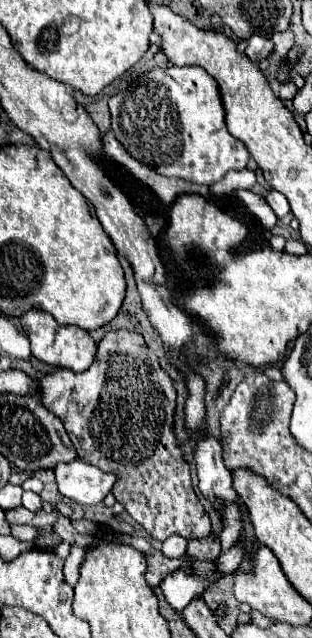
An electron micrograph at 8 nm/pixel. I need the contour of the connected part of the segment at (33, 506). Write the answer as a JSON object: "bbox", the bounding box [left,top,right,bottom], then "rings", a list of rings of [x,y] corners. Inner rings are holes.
{"bbox":[23,492,42,512],"rings":[[[25,492],[23,494],[23,506],[32,512],[37,512],[42,509],[42,500],[35,492]]]}

